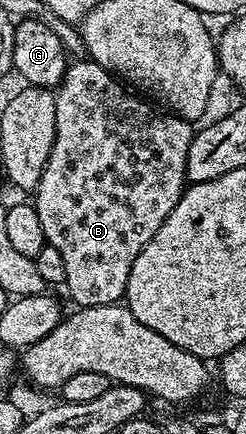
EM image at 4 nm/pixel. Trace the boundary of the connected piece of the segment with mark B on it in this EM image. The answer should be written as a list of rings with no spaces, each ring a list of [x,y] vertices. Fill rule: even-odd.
[[[87,57],[69,62],[68,68],[64,71],[64,79],[60,82],[59,87],[55,88],[54,94],[56,96],[56,136],[50,157],[46,161],[46,169],[42,169],[42,177],[34,192],[34,206],[38,213],[38,221],[42,224],[44,241],[47,246],[58,249],[58,253],[66,265],[63,286],[68,287],[68,295],[76,302],[77,308],[120,303],[128,290],[130,269],[134,265],[138,253],[142,253],[142,249],[146,249],[150,237],[154,237],[154,233],[158,233],[158,229],[162,229],[162,221],[166,221],[166,217],[170,217],[170,209],[174,209],[174,205],[178,205],[178,201],[184,193],[186,157],[190,153],[194,127],[189,120],[182,119],[175,113],[159,115],[155,111],[157,108],[151,102],[145,101],[139,94],[133,93],[111,71],[107,71],[102,65],[93,63]]]

